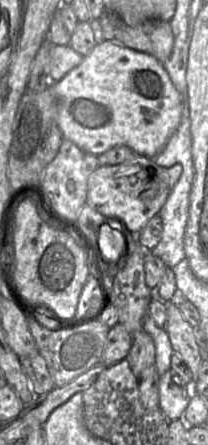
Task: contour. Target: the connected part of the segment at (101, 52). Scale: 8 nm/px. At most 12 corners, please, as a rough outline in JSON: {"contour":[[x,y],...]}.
{"contour":[[106,40],[53,83],[63,138],[153,159],[184,106],[154,56]]}

